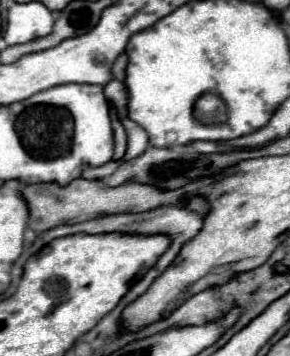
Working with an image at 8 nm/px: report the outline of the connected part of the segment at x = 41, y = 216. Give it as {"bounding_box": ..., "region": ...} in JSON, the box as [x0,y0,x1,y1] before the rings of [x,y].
{"bounding_box":[21,177,177,233],"region":[[[83,177],[69,183],[69,187],[49,187],[49,183],[41,183],[41,187],[23,187],[21,195],[29,207],[29,227],[37,233],[53,229],[57,225],[95,219],[99,215],[105,217],[113,213],[141,213],[153,207],[161,207],[161,203],[173,203],[173,199],[177,199],[177,191],[161,191],[141,183],[105,187],[101,181],[87,181]]]}

